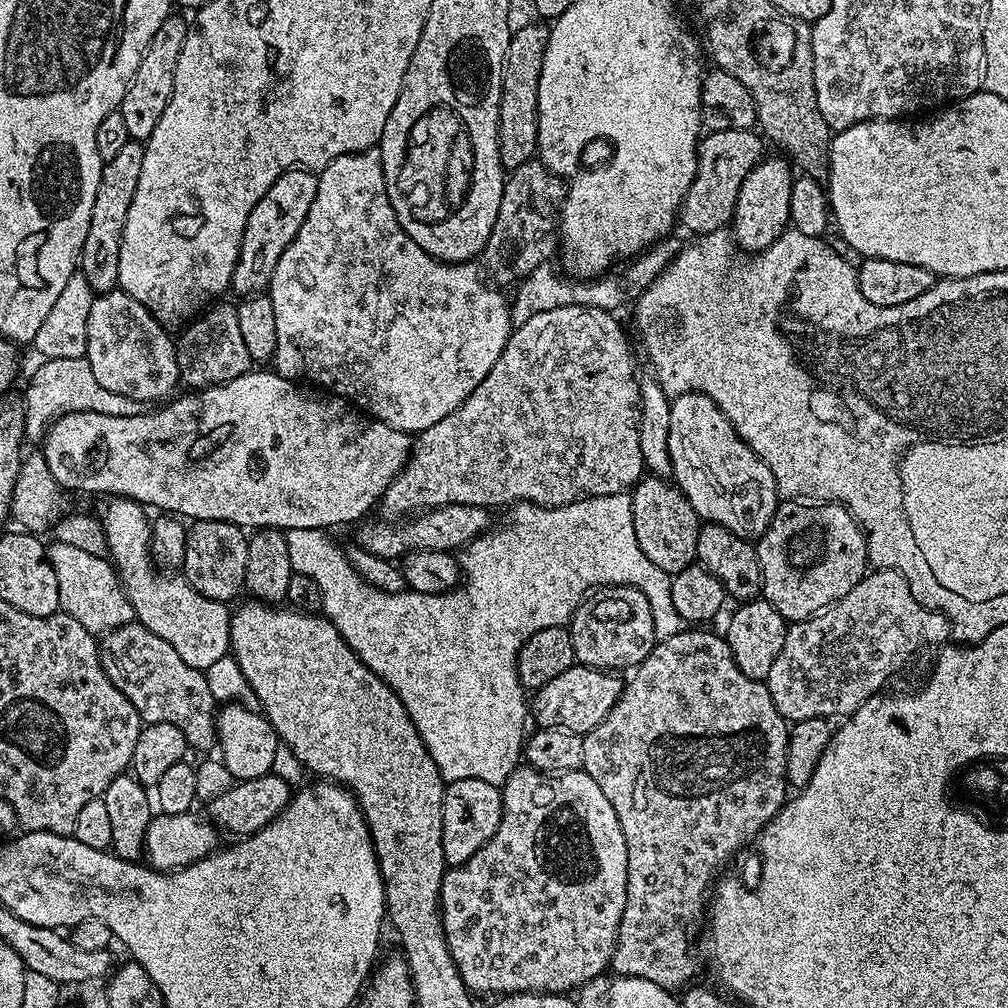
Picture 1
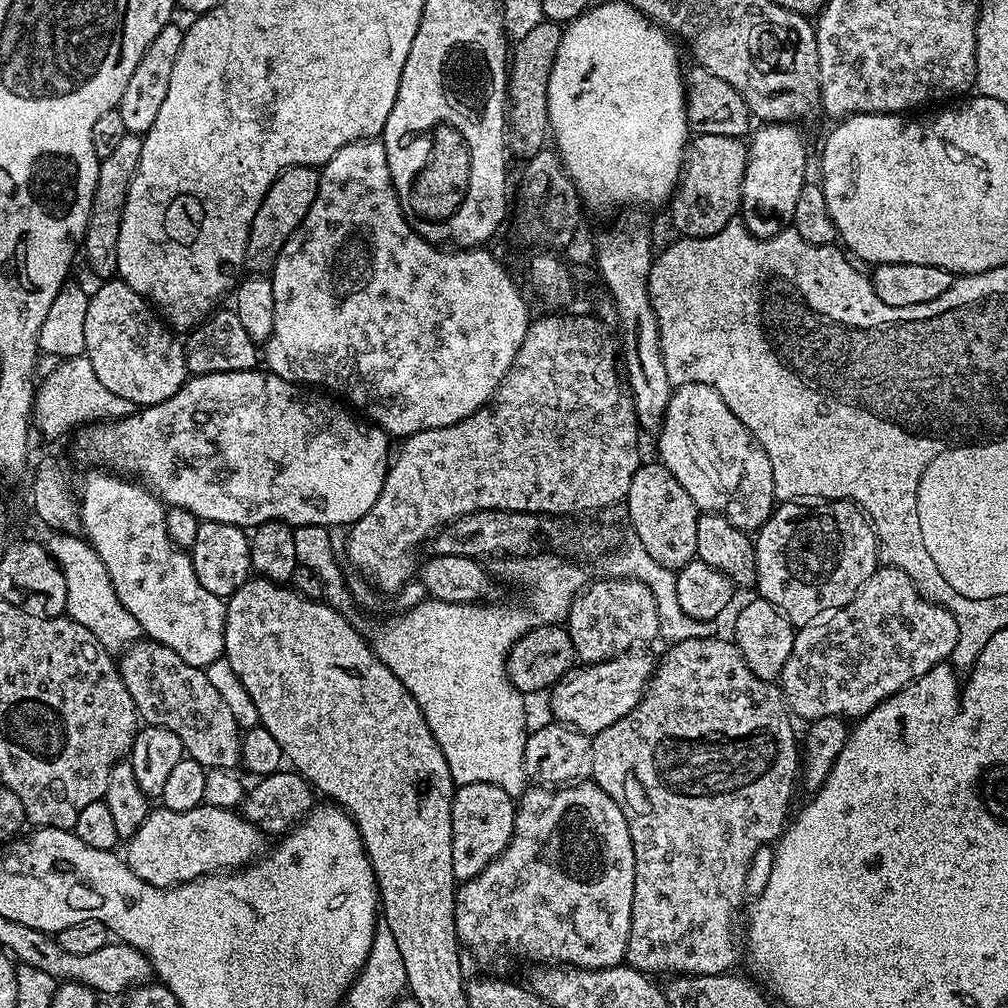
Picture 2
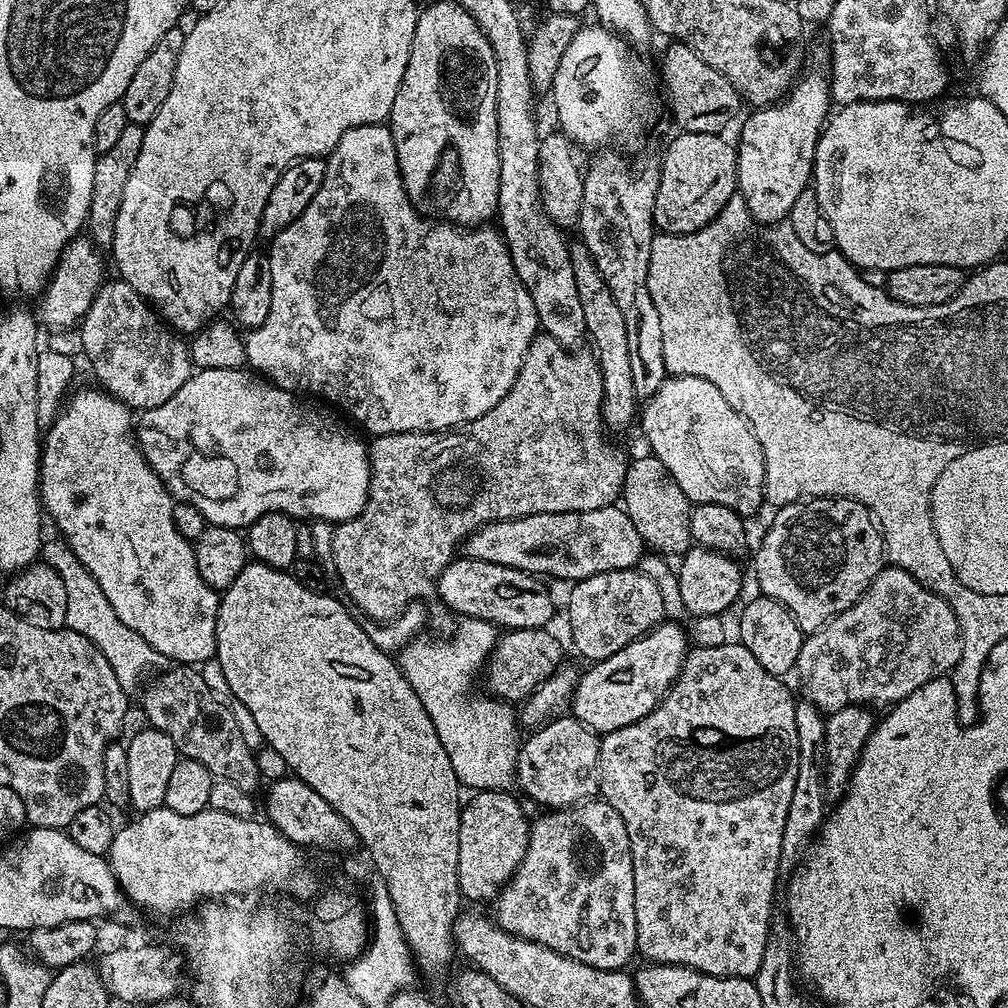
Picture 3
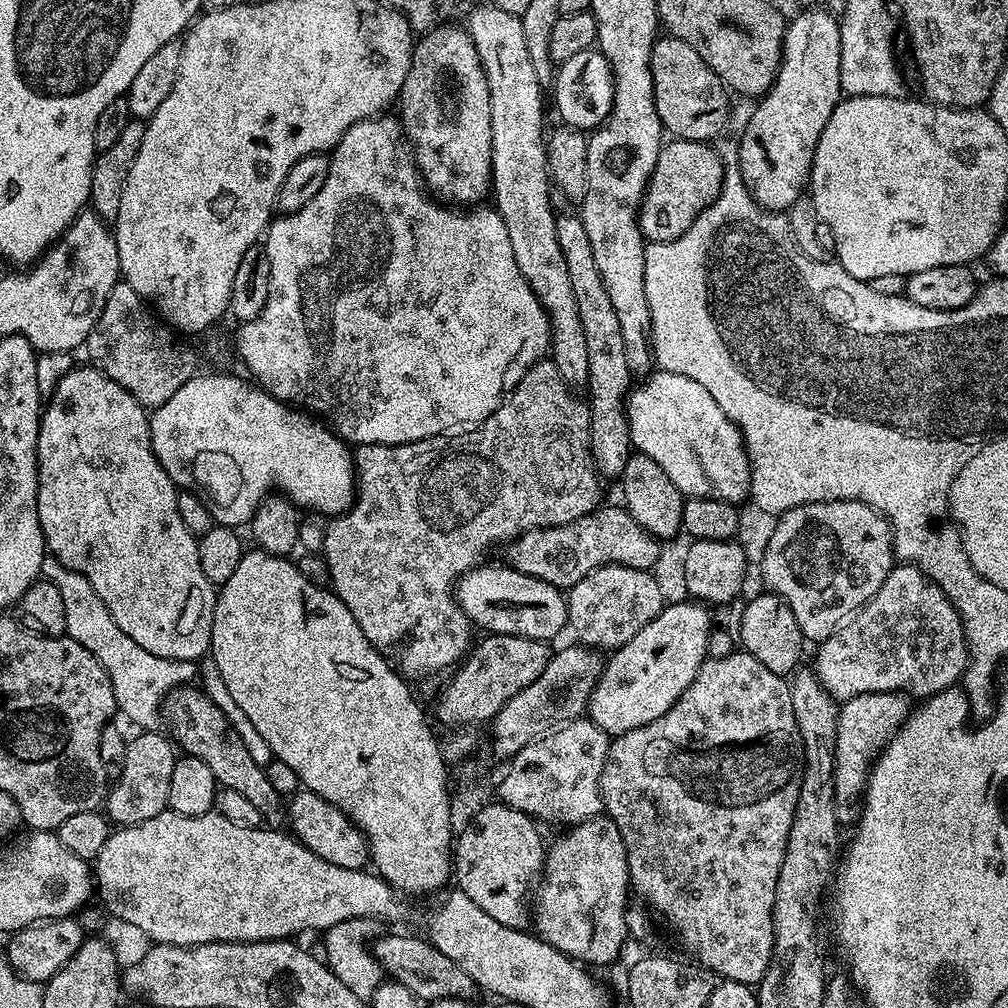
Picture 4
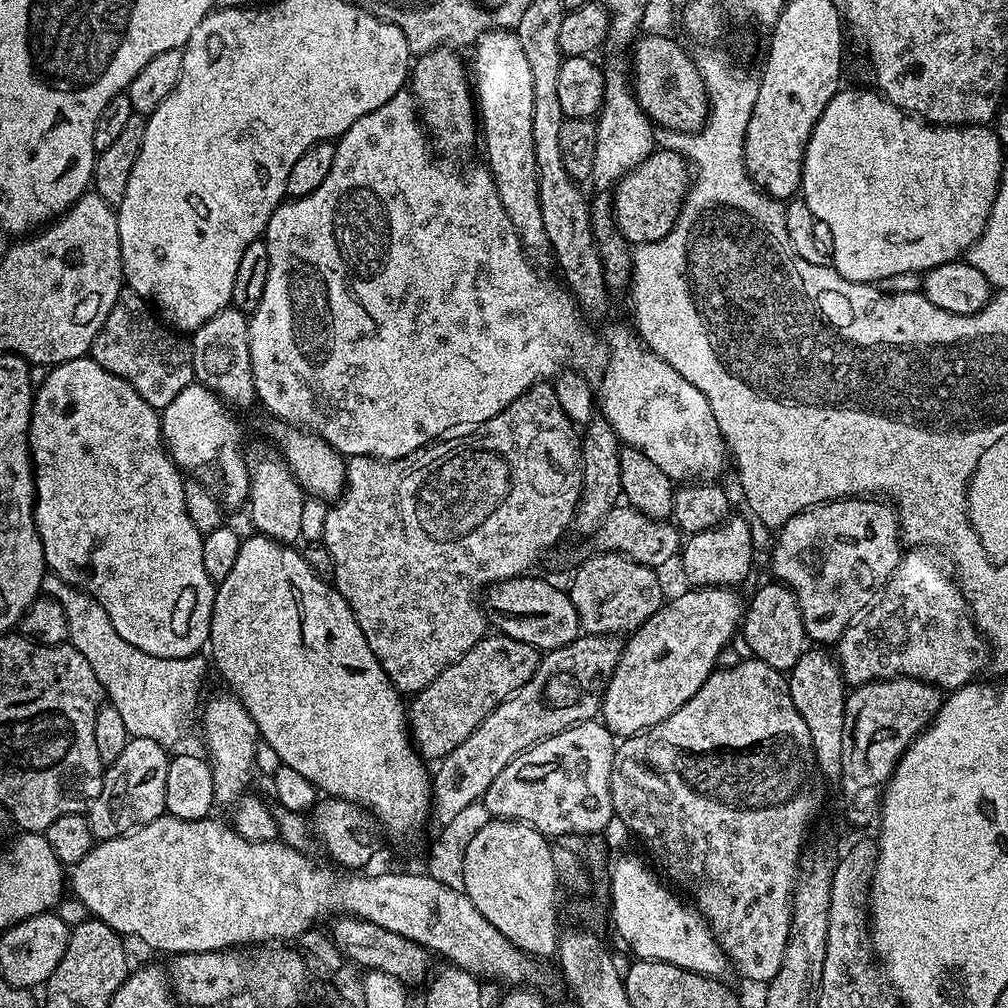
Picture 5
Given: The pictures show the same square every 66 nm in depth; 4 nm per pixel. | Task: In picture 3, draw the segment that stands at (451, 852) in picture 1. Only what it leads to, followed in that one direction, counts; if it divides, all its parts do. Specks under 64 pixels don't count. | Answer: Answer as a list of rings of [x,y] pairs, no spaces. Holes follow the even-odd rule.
[[[508,790],[477,791],[460,809],[458,826],[458,882],[465,901],[495,901],[501,888],[516,873],[528,845],[529,817],[524,817],[518,801]]]

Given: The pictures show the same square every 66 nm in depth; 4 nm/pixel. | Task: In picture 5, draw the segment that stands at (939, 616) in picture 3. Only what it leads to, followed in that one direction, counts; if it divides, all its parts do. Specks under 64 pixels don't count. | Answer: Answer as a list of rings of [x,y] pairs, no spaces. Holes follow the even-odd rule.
[[[924,550],[903,553],[894,574],[884,584],[882,595],[842,633],[834,645],[840,673],[849,685],[868,684],[872,680],[889,680],[892,676],[909,676],[934,684],[941,690],[955,690],[973,683],[990,660],[990,649],[968,609],[968,599],[951,575],[948,576]]]

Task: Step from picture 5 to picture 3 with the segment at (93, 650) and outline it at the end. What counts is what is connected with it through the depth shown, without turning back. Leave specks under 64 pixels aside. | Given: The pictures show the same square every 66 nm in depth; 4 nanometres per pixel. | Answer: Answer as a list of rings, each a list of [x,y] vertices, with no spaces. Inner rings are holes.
[[[55,539],[43,541],[42,560],[56,571],[58,578],[62,578],[62,586],[66,586],[64,627],[90,638],[90,642],[94,642],[94,646],[98,646],[98,650],[102,650],[106,662],[110,662],[110,666],[118,678],[118,686],[122,686],[124,692],[135,693],[135,688],[141,687],[145,677],[155,673],[161,667],[161,665],[159,666],[162,663],[160,653],[155,652],[149,646],[146,638],[142,638],[142,634],[130,630],[130,626],[126,626],[126,622],[122,622],[122,618],[118,618],[118,614],[114,614],[114,606],[110,606],[110,598],[106,598],[106,594],[102,594],[102,586],[98,586],[98,582],[92,577],[90,570],[86,566],[82,566],[82,562],[78,562],[78,558],[69,550],[63,539]]]

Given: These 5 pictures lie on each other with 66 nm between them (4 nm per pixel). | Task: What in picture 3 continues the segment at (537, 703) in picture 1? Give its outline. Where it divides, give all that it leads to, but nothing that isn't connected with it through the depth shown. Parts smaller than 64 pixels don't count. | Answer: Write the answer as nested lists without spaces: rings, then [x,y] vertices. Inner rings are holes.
[[[660,623],[645,636],[630,642],[630,646],[622,646],[618,654],[595,661],[589,667],[592,669],[581,675],[572,695],[571,715],[597,734],[622,730],[622,726],[646,718],[650,710],[659,706],[664,693],[678,678],[689,651],[688,633],[679,623]]]

